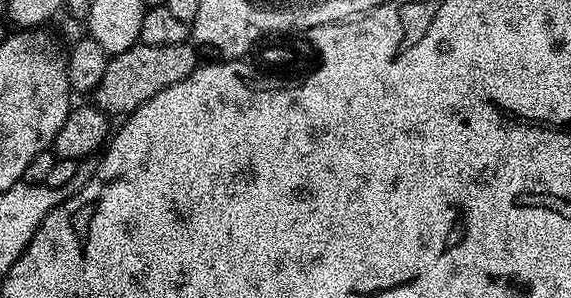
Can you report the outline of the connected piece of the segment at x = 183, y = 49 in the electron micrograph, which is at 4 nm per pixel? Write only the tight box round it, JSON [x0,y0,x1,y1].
[93,42,200,116]

